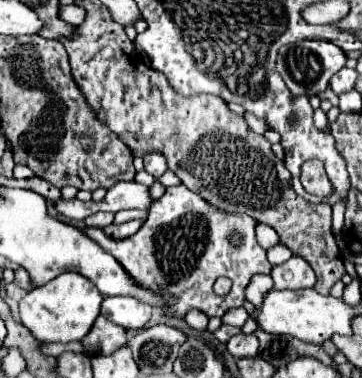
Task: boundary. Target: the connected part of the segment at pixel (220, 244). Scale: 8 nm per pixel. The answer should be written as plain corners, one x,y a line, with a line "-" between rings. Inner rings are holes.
176,185
168,187
166,193
152,203
148,219
136,235
116,241
94,227
86,227
84,231
114,255
140,285
160,291
178,317
184,317
188,309
200,309
208,317
222,317
226,309
244,303
244,289
252,275
270,273
266,251
256,243
254,227
256,221
252,217
220,211
184,185
-
234,235
244,241
244,247
232,243
-
220,275
232,279
232,291
228,295
216,295
212,289

